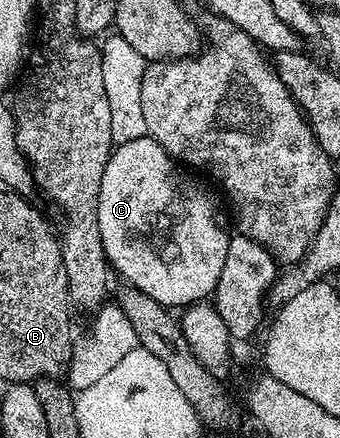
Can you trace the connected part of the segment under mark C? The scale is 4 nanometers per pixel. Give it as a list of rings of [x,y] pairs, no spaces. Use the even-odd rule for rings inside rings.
[[[145,134],[142,138],[134,138],[134,142],[115,145],[112,157],[106,162],[106,170],[102,173],[102,190],[98,190],[98,230],[102,238],[104,253],[108,259],[111,271],[121,276],[121,281],[127,282],[131,287],[142,290],[142,294],[150,294],[154,302],[164,305],[169,310],[183,309],[207,301],[216,291],[216,283],[222,274],[222,265],[226,263],[226,250],[230,232],[224,229],[224,220],[220,217],[220,204],[200,184],[195,184],[189,173],[181,168],[172,155],[165,150],[152,136]]]

